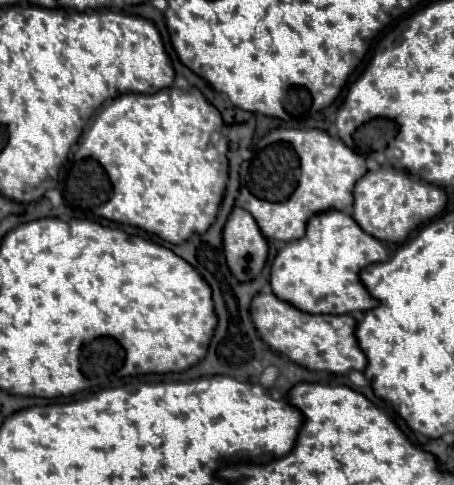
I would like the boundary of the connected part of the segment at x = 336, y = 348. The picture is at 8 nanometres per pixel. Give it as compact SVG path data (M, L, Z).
M258 293L250 303L250 317L252 317L252 323L264 343L268 343L280 355L288 357L290 361L294 361L310 371L350 373L350 371L362 371L366 367L366 357L354 337L356 321L350 315L308 315L308 313L294 309L290 303L280 301L274 293Z

